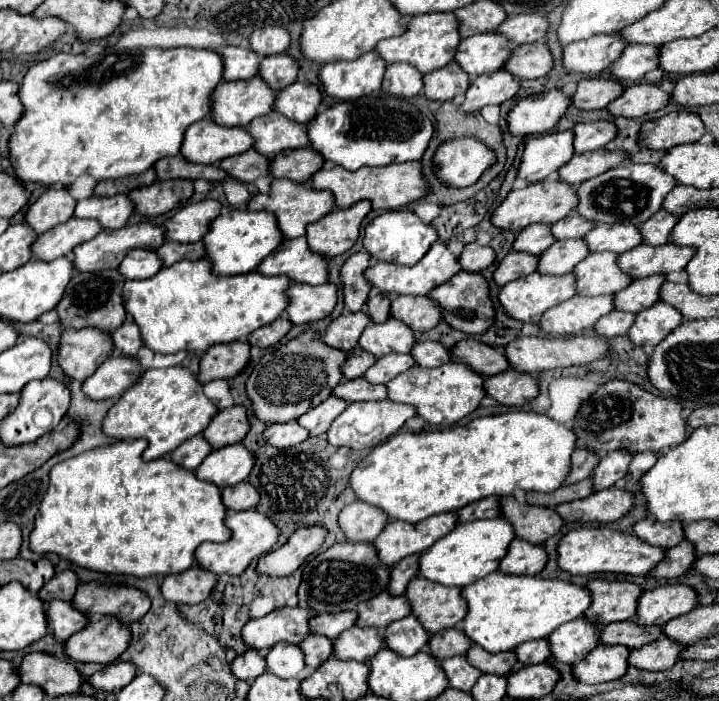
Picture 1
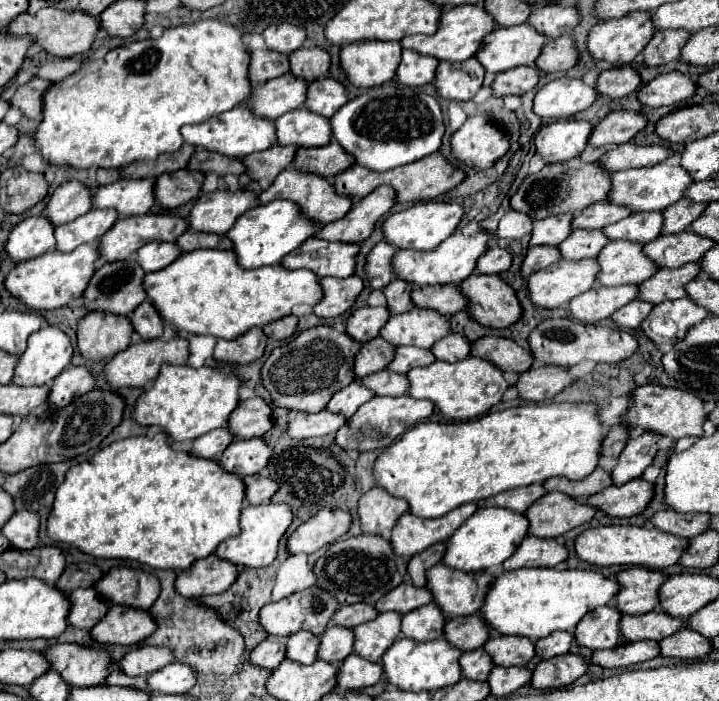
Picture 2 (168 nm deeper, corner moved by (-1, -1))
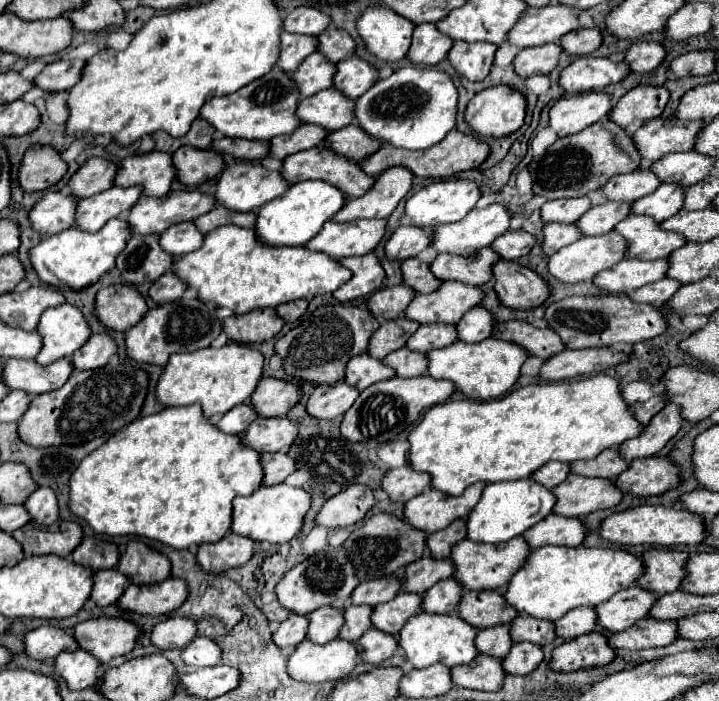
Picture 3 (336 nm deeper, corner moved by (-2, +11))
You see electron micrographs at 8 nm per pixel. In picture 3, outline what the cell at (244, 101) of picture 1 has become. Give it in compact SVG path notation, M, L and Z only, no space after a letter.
M313 52L311 56L307 56L307 60L303 60L303 64L299 64L291 80L295 80L299 96L307 98L325 88L331 88L333 72L335 64L329 64L319 52Z

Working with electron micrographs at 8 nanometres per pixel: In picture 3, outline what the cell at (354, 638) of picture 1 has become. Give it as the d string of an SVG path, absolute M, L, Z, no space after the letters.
M399 592L393 600L373 608L371 624L377 630L383 630L383 632L387 632L391 636L397 636L399 630L403 628L403 624L407 622L407 618L411 618L411 616L421 612L419 604L421 604L419 594Z

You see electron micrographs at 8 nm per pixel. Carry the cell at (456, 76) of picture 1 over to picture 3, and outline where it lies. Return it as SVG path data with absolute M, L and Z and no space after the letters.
M455 42L447 54L447 60L461 76L465 76L471 82L479 82L489 74L495 50L495 44Z

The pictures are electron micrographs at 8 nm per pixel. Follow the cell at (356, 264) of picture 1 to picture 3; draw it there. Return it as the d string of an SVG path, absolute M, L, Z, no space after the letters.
M399 226L391 238L385 242L385 258L387 260L407 260L417 256L431 244L431 232L419 230L415 226Z

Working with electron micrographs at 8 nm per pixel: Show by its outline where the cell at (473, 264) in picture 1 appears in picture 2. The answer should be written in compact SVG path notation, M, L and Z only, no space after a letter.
M490 246L476 264L480 274L500 274L512 266L512 254L500 246Z

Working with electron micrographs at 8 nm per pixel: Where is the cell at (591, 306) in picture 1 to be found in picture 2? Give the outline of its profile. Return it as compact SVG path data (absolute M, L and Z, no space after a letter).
M596 284L596 288L590 288L588 292L576 296L570 302L572 318L596 324L608 316L612 316L618 308L626 306L638 296L638 284L622 284L622 286L602 286Z

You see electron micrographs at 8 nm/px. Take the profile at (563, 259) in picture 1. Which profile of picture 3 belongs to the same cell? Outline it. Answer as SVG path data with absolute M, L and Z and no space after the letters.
M607 202L601 206L593 206L575 222L575 226L583 236L607 234L609 230L615 228L615 224L629 216L629 208L631 204L625 202Z

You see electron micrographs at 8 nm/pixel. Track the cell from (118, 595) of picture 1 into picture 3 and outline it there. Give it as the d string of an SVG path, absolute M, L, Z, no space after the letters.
M131 540L119 558L117 570L125 574L129 582L137 586L147 586L167 580L171 564L163 554L151 550L143 542Z

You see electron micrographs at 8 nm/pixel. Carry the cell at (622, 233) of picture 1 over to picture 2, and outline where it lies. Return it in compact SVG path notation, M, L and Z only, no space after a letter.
M638 212L606 226L604 234L610 240L636 240L648 244L650 240L660 236L662 226L664 226L662 212Z

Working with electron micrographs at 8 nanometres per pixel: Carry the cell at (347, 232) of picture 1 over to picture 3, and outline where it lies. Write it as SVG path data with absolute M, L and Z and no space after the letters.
M395 166L379 174L367 194L347 200L345 206L331 218L333 222L351 222L357 218L389 218L399 200L409 192L413 174L407 168Z

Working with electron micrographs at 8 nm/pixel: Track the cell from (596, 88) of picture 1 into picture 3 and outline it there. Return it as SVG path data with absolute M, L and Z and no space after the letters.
M635 42L627 54L625 54L625 64L641 74L641 72L651 72L655 70L665 58L665 48L659 42Z

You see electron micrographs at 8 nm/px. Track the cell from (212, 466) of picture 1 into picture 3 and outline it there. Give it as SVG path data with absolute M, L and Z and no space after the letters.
M257 418L247 428L247 434L241 434L241 444L257 450L259 454L279 452L293 444L295 436L297 426L289 418Z

